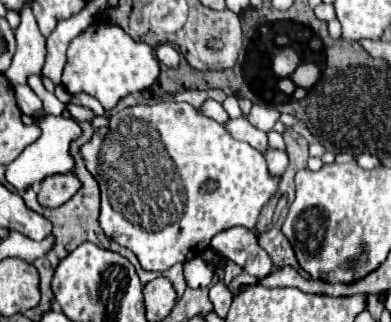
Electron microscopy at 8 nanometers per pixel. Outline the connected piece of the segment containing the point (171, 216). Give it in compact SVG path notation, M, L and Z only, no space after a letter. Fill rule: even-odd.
M156 103L122 109L110 117L108 127L96 129L92 141L82 147L82 157L88 171L100 181L100 189L104 189L100 227L112 241L132 249L146 271L166 271L176 263L194 259L210 245L212 235L222 229L236 225L254 229L262 207L276 195L280 185L280 177L270 175L260 151L232 139L220 123L200 115L188 103ZM204 185L218 185L218 189L206 193Z

